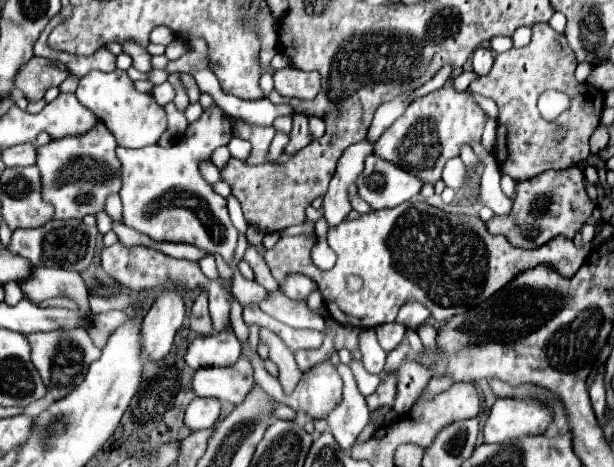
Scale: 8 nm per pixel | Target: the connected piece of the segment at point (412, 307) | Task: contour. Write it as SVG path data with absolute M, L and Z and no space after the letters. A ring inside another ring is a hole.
M409 302L409 304L405 304L405 306L399 310L395 322L397 322L397 324L403 324L403 326L407 326L407 328L417 328L417 324L427 322L427 318L429 318L429 310L427 310L423 304L419 304L419 302Z

